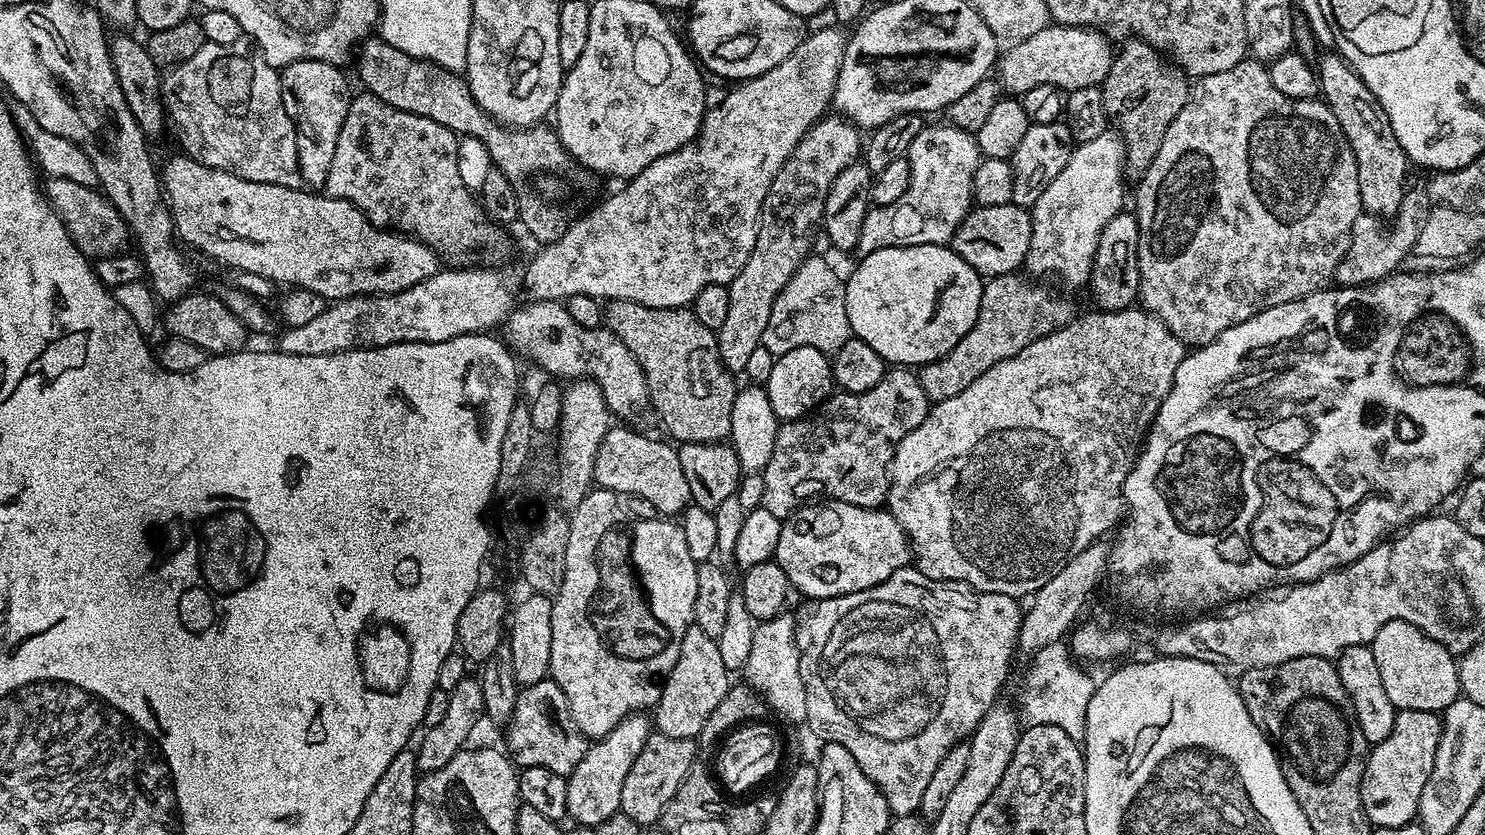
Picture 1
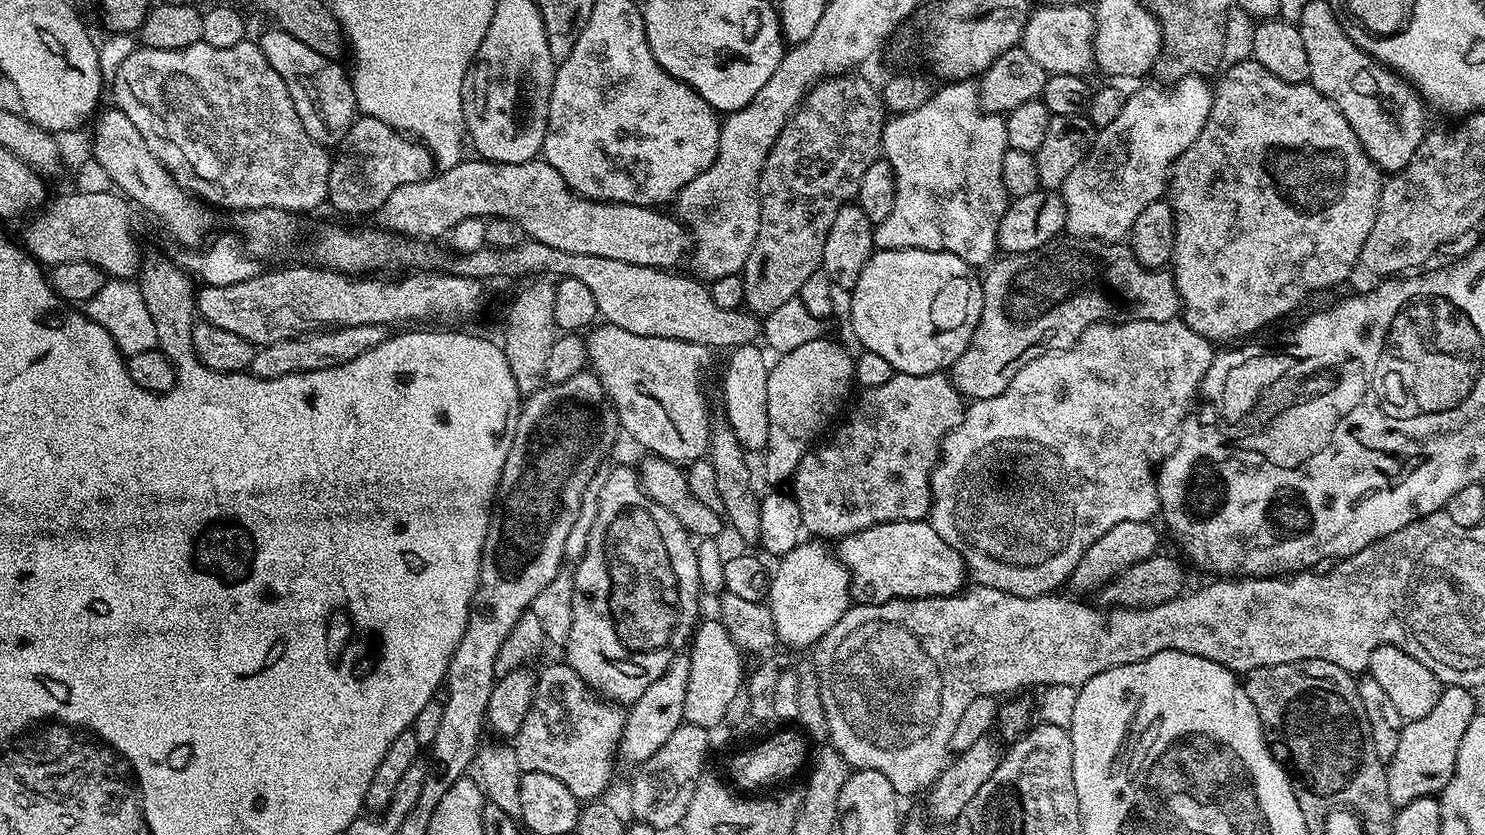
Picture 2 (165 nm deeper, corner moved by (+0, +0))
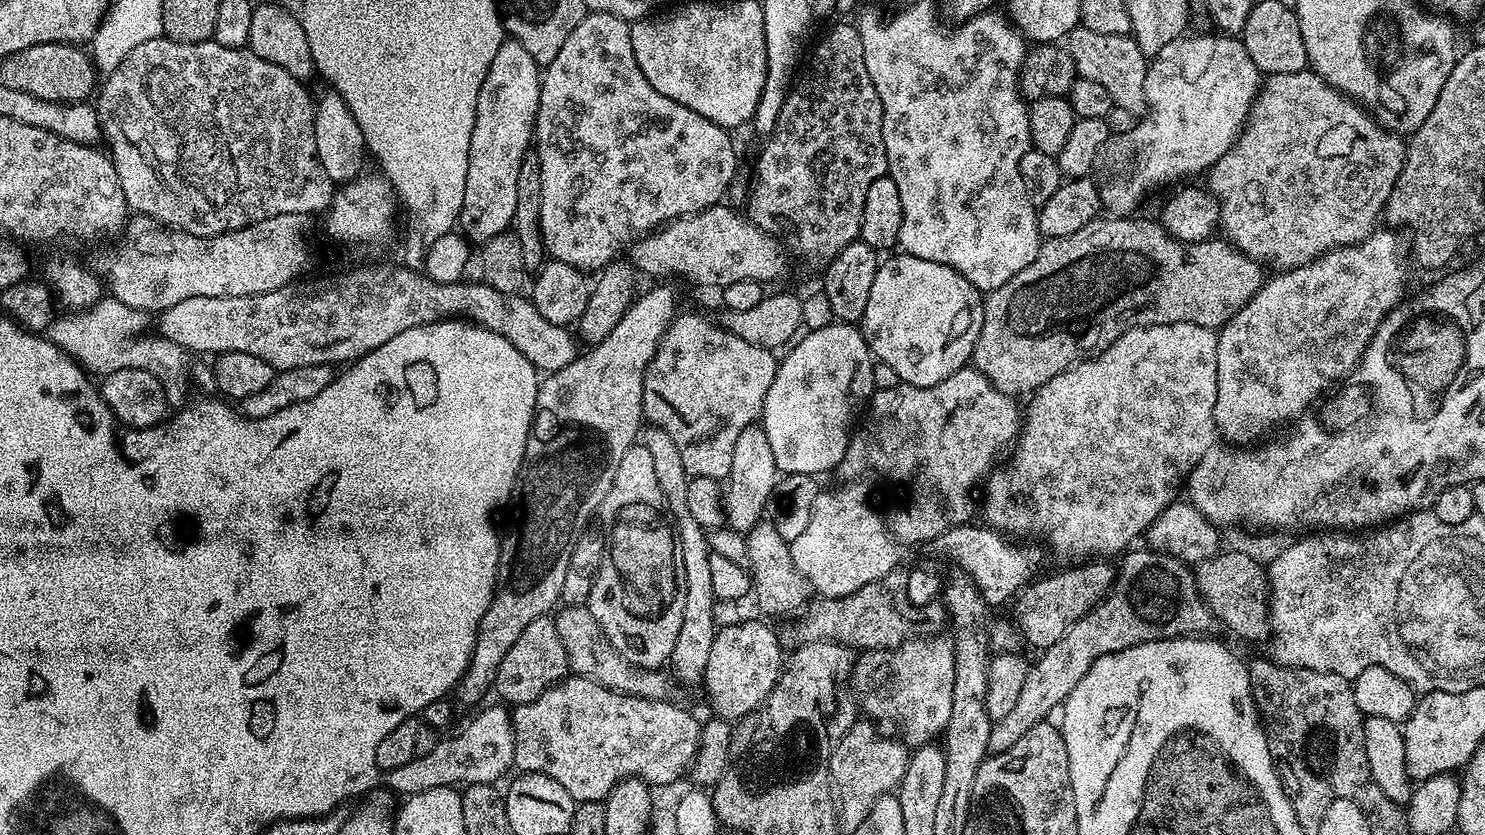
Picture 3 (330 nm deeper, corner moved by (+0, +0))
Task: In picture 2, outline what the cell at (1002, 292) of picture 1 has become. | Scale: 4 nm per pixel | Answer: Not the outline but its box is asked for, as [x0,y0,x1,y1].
[950,238,1182,401]

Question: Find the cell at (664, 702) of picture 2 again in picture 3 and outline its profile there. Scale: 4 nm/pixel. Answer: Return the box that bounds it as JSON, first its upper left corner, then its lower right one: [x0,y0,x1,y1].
[642,426,718,685]

